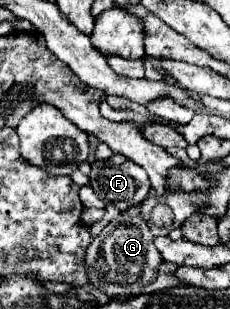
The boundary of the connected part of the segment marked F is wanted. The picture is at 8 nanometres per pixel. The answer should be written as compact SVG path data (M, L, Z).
M113 154L107 162L93 162L91 166L89 178L95 194L121 212L141 204L153 190L145 170L119 154Z

